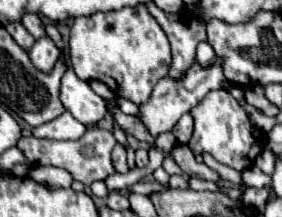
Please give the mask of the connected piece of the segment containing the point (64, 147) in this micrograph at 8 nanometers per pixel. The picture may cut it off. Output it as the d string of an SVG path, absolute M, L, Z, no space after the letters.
M89 127L89 131L77 141L53 141L53 139L37 139L37 137L21 137L17 147L23 151L29 163L35 165L53 165L69 171L73 179L91 185L97 179L105 179L107 175L115 173L111 165L111 149L115 147L115 137L109 131L99 127Z

